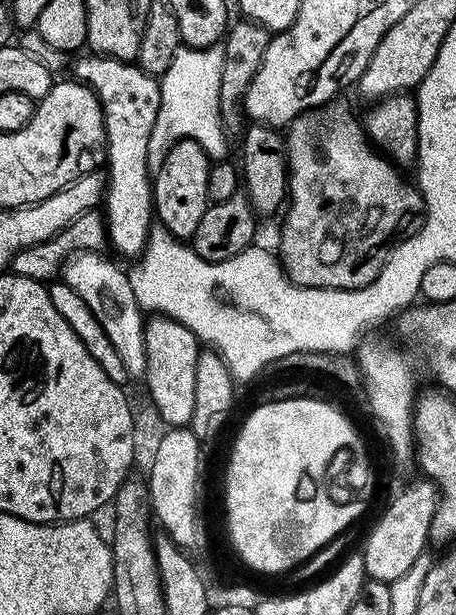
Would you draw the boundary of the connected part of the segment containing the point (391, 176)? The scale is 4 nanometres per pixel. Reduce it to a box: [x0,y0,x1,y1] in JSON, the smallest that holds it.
[279,113,423,290]

